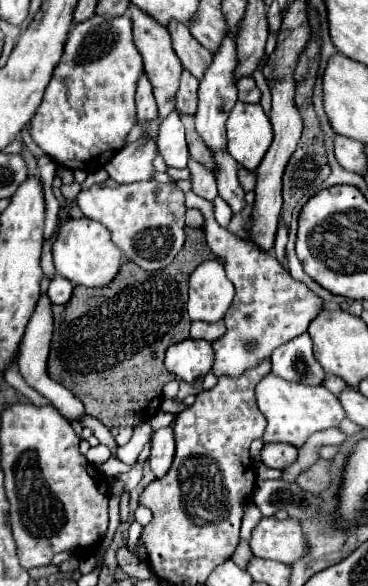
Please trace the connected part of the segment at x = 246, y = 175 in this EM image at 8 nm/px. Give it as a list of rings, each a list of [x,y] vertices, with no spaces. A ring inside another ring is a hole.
[[[239,167],[239,181],[243,183],[243,189],[245,191],[253,191],[255,189],[255,183],[257,183],[257,175],[249,169],[243,169]]]

